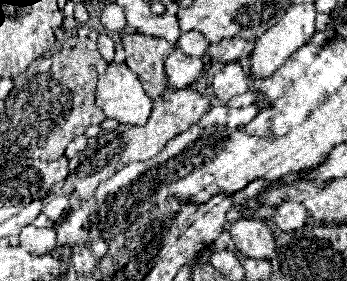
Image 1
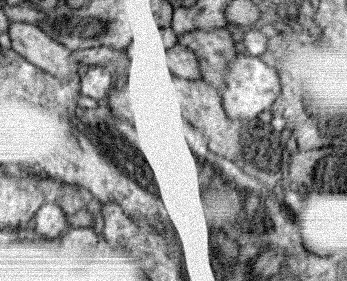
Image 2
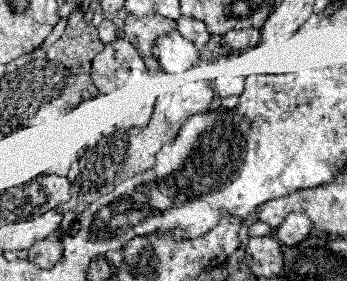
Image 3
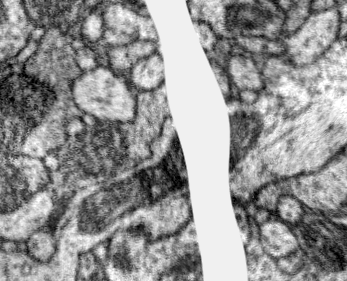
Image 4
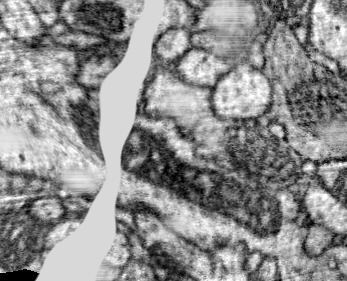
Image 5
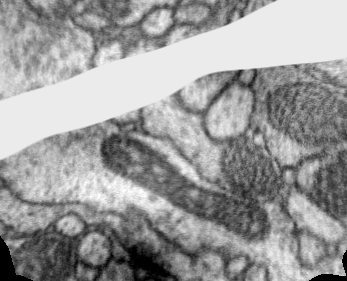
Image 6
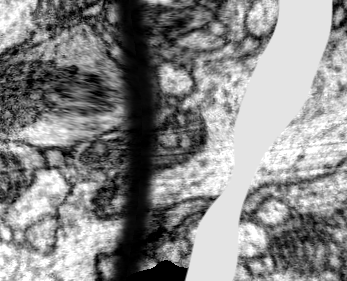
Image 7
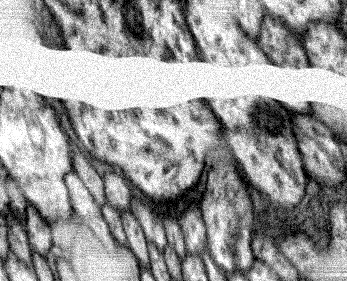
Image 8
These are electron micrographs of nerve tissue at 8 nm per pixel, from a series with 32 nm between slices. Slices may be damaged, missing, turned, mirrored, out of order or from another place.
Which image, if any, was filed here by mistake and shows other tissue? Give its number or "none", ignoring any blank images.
8

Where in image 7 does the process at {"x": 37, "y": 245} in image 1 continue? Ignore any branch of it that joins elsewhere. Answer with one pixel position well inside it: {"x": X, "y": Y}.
{"x": 41, "y": 235}

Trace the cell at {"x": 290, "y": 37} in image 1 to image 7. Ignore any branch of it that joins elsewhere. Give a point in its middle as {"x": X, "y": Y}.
{"x": 267, "y": 12}

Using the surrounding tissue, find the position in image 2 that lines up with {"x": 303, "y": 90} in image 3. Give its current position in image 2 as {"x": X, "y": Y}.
{"x": 25, "y": 88}

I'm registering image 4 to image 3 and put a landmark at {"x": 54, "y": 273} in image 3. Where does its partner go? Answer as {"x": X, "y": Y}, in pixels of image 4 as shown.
{"x": 50, "y": 267}

